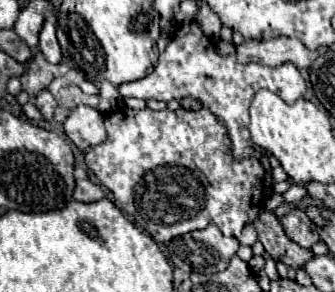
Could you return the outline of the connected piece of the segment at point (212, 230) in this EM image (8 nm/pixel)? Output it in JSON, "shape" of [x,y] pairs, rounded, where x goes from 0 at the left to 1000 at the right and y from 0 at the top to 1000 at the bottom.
{"shape":[[[645,771],[573,791],[501,832],[501,887],[567,935],[651,935],[681,914],[687,880],[710,860],[704,812],[669,812]]]}

